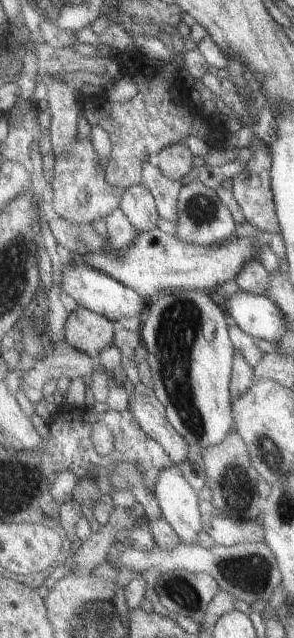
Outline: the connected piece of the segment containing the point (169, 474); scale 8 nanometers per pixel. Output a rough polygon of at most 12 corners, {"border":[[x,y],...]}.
{"border":[[180,465],[163,468],[155,488],[182,542],[205,530],[198,490]]}

